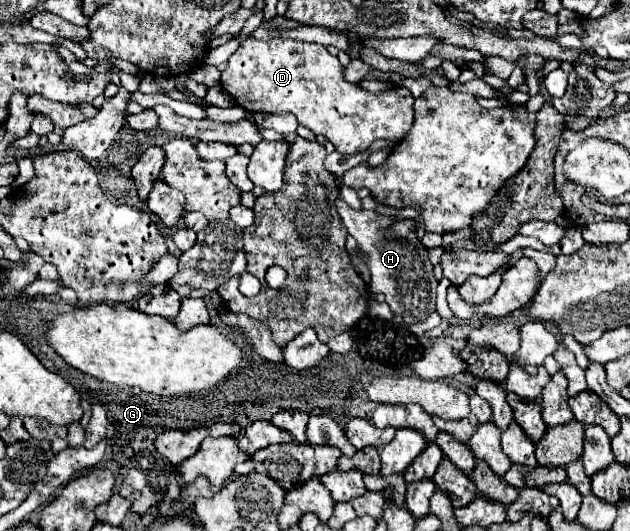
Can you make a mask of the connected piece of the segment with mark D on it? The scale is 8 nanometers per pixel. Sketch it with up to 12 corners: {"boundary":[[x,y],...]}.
{"boundary":[[246,38],[220,86],[340,154],[400,140],[414,98],[348,82],[314,42]]}

